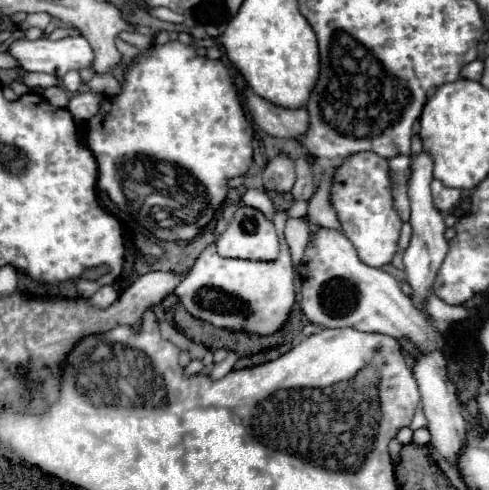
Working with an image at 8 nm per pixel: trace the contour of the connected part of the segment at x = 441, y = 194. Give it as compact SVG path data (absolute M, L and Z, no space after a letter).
M438 179L432 181L432 197L434 197L434 205L438 211L450 211L460 201L460 195L462 195L460 189L446 187Z

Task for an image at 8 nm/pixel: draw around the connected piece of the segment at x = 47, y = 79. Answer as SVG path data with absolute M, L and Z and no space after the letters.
M26 73L22 81L24 81L24 83L26 83L30 89L36 89L36 87L48 89L48 87L60 85L58 77L56 77L56 75L48 75L48 73Z

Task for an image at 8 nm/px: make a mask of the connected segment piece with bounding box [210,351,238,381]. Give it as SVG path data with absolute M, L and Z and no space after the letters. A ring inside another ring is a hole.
M228 353L228 357L222 361L222 363L216 363L212 369L210 369L210 379L222 379L224 375L228 375L230 371L232 371L232 367L234 367L234 363L238 361L238 355L236 353Z

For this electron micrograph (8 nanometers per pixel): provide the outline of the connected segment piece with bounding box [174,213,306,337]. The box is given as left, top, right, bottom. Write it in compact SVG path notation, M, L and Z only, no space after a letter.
M276 213L274 227L280 235L280 257L274 261L246 261L224 259L218 255L215 242L196 259L188 277L176 287L186 311L214 327L228 331L244 331L260 337L280 331L292 317L296 293L294 293L294 265L290 259L290 247L284 239L284 225L288 217L302 217L306 213Z

